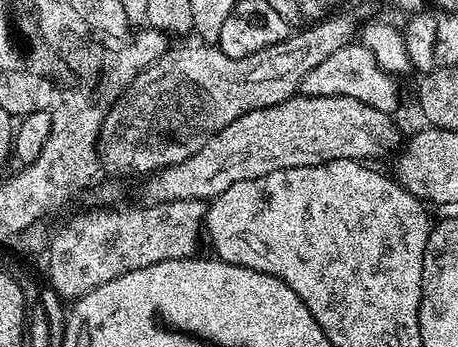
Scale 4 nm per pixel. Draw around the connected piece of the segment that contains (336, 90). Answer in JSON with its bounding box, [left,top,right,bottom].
[300,42,401,113]

